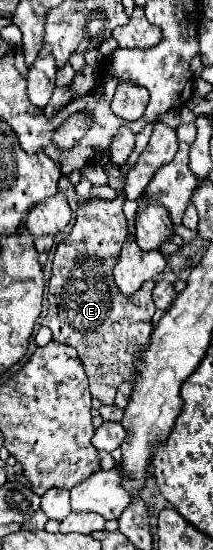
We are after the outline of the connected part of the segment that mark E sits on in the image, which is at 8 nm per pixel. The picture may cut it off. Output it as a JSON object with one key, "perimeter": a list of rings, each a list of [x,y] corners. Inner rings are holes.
{"perimeter":[[[119,192],[114,200],[88,200],[78,206],[76,212],[76,224],[72,232],[58,244],[52,264],[52,278],[48,282],[48,314],[42,320],[42,326],[48,326],[54,334],[56,342],[74,346],[84,362],[86,376],[90,380],[90,392],[94,398],[98,398],[102,404],[114,404],[116,388],[122,380],[134,382],[134,352],[142,350],[142,344],[150,340],[152,332],[152,316],[156,312],[156,306],[152,302],[152,290],[155,282],[145,282],[140,290],[132,296],[122,296],[116,288],[116,282],[112,278],[112,270],[118,262],[122,244],[128,236],[128,222],[122,212],[122,202],[126,199],[125,193]]]}

